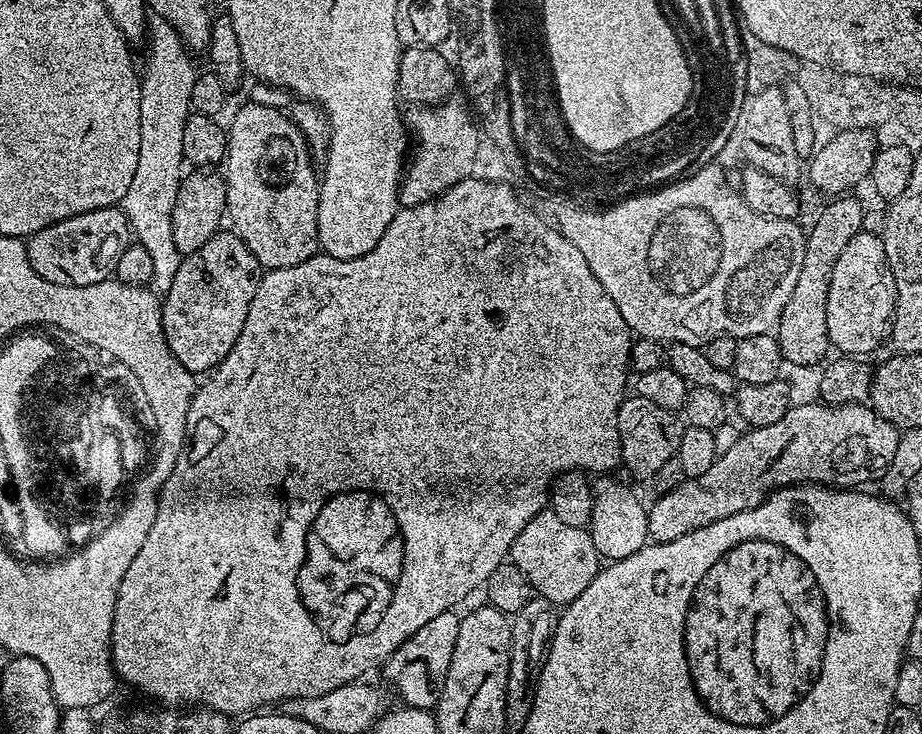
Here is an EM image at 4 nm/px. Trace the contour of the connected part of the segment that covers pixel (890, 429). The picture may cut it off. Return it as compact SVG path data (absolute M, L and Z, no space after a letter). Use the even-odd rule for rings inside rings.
M867 403L862 404L800 404L788 409L778 422L761 428L741 431L738 442L731 450L716 457L714 466L706 474L685 479L674 490L659 493L656 501L648 508L649 541L661 544L674 542L682 534L690 534L710 522L730 518L730 514L742 514L742 510L754 510L771 492L787 488L790 484L822 484L834 488L855 488L868 486L871 480L883 481L884 471L894 462L894 450L898 450L901 429L895 428L882 418Z

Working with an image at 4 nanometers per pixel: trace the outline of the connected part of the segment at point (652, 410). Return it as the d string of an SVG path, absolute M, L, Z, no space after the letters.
M629 395L620 403L616 419L616 438L620 442L623 467L628 467L636 476L655 477L665 462L675 460L678 442L682 442L684 430L685 425L675 411L663 409L640 395Z

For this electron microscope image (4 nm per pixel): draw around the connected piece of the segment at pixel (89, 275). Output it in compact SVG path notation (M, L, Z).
M113 206L58 220L42 230L31 233L27 237L26 243L30 266L34 266L37 274L46 282L54 282L62 286L94 286L94 282L107 280L115 273L118 258L122 258L122 250L126 250L129 246L130 229L123 211L119 207Z

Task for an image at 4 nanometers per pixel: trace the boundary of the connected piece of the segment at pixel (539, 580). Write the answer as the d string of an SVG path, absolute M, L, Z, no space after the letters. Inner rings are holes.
M550 510L540 512L526 522L522 534L514 538L510 560L518 566L518 570L522 570L522 574L526 574L535 595L545 596L557 606L574 602L574 598L578 598L578 594L594 582L602 567L602 558L587 527L569 526Z

